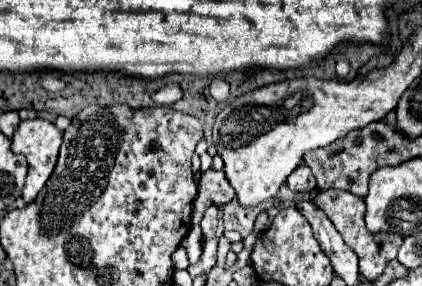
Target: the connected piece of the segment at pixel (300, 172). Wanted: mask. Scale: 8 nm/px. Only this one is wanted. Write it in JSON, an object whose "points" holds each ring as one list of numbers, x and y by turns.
{"points":[[306,164,298,166,298,168,290,174,290,178,286,180,286,184,288,184,288,188,294,190,294,192,310,192,310,190,316,188,316,180,314,180,314,176,312,176,312,170,310,170]]}

